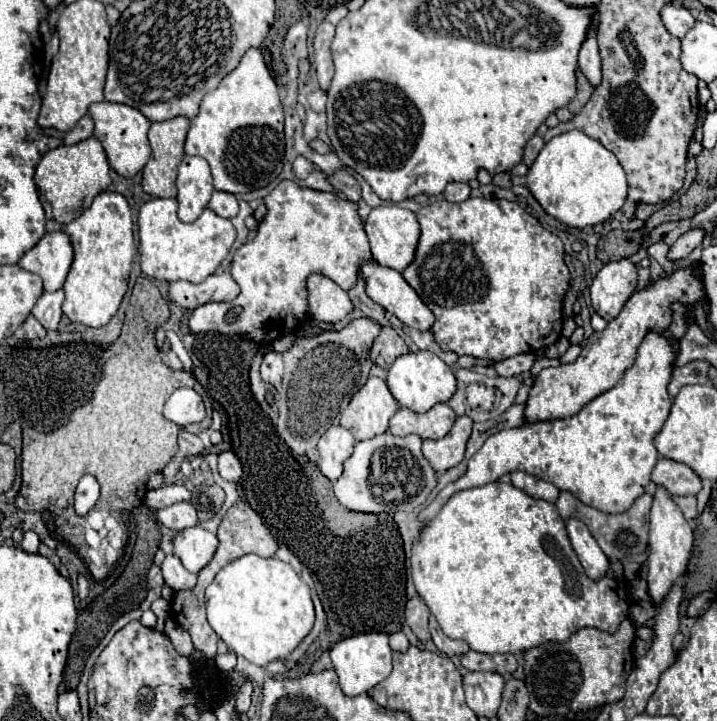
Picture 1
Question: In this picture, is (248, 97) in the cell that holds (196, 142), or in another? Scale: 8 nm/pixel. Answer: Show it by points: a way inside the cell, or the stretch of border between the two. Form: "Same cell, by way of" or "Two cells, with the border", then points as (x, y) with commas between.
Same cell, by way of (215, 130), (232, 97)

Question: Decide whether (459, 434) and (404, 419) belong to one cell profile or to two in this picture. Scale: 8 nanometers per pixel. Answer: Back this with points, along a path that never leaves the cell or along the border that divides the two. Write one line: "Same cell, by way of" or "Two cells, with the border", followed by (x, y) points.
Two cells, with the border (422, 441), (428, 439), (435, 441), (446, 436), (458, 417)

